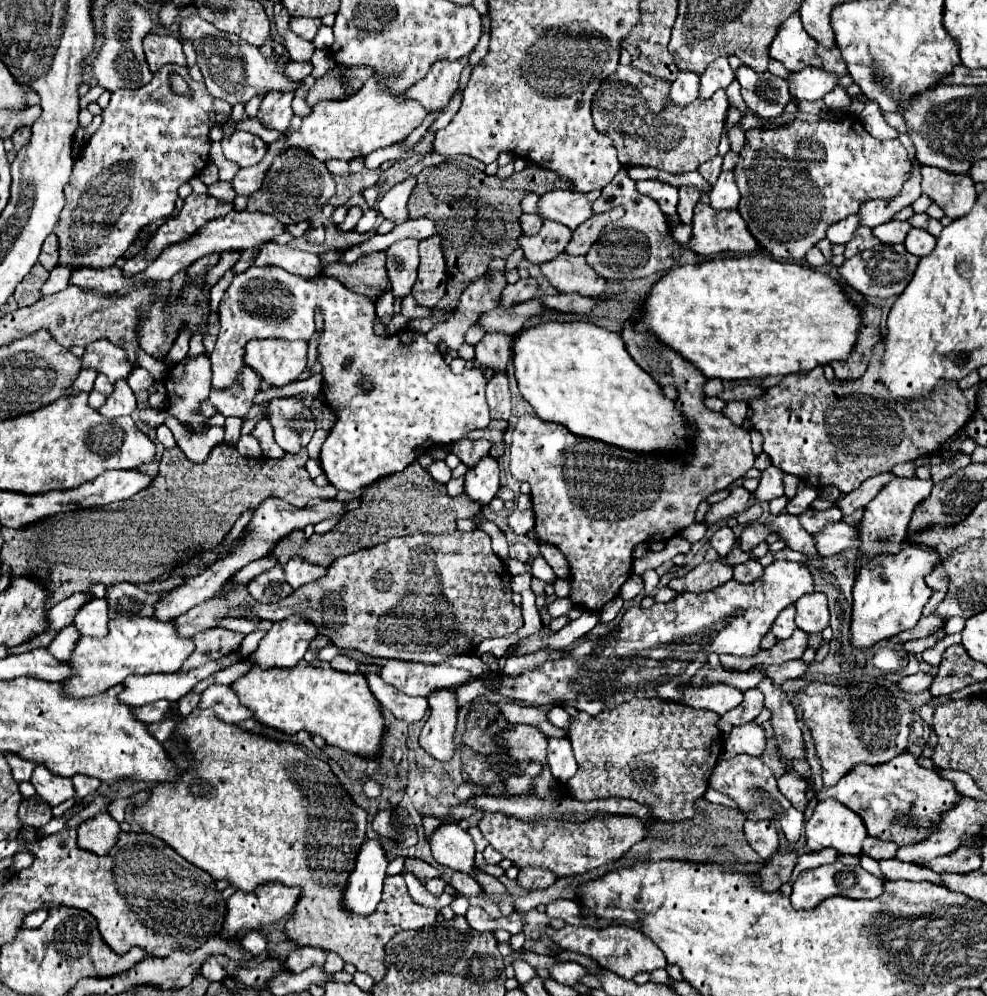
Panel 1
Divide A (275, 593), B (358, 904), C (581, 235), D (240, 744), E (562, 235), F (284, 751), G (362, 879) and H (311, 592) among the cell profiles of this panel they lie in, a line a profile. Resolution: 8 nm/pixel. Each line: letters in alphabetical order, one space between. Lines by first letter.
A
B G
C
D F
E
H

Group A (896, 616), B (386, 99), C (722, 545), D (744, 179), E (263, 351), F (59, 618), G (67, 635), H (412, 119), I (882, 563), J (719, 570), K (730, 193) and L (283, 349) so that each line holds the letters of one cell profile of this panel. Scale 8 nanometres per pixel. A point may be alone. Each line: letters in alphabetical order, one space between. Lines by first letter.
A I
B H
C
D
E L
F
G
J
K

